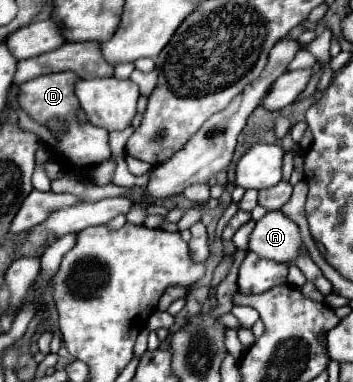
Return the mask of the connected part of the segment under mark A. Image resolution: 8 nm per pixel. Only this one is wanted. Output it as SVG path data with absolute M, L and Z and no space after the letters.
M279 210L267 212L253 228L249 236L249 252L261 258L275 260L279 264L291 264L305 252L305 244L299 226L283 216Z

